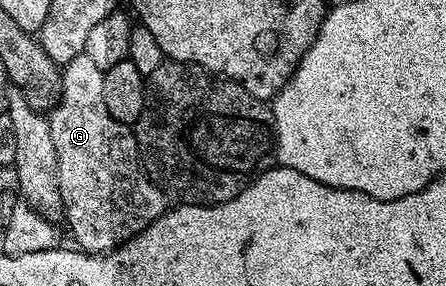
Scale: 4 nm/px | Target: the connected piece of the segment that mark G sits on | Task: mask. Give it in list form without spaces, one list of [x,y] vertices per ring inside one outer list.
[[[83,55],[63,65],[61,71],[60,100],[47,113],[50,134],[54,138],[54,151],[58,153],[58,186],[64,207],[62,218],[72,227],[75,247],[89,254],[113,251],[142,230],[149,228],[166,211],[166,197],[149,180],[136,149],[136,133],[129,125],[118,122],[106,110],[102,98],[104,69]]]

